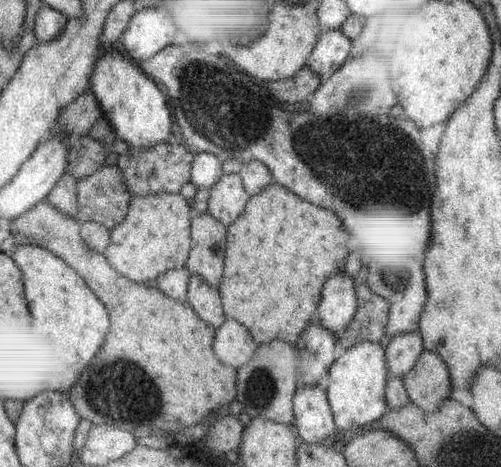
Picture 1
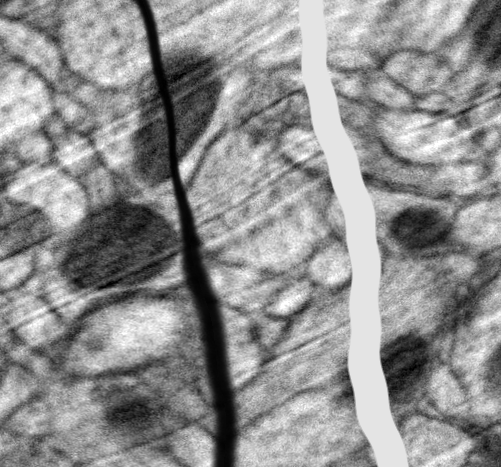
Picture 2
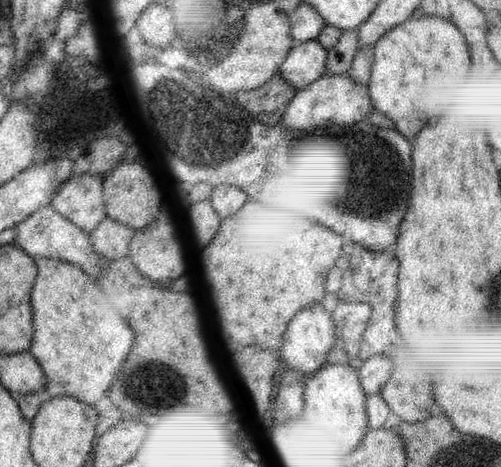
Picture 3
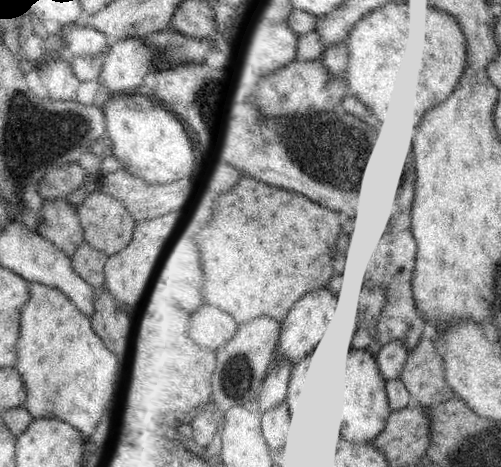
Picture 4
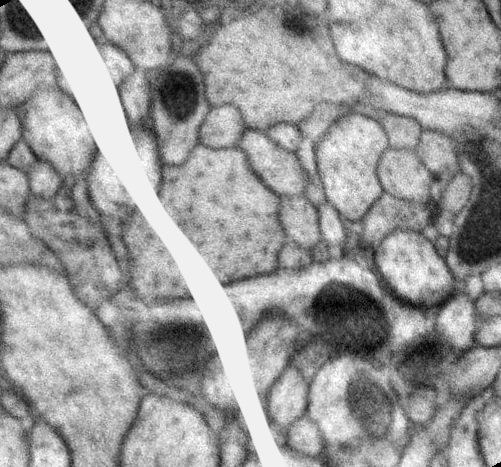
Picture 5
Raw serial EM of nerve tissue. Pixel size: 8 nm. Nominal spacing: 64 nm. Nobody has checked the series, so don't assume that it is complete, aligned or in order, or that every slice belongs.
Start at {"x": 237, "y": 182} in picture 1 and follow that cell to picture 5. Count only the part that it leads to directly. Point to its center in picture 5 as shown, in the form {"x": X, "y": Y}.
{"x": 300, "y": 220}

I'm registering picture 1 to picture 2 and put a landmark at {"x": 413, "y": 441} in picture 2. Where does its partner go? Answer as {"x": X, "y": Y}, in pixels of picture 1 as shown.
{"x": 47, "y": 416}

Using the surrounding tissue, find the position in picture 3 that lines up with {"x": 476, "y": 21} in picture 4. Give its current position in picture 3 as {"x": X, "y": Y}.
{"x": 475, "y": 35}

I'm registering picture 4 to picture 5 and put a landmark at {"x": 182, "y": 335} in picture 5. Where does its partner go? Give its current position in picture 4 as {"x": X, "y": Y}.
{"x": 319, "y": 160}

